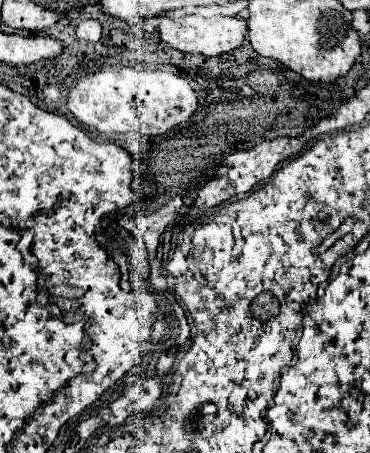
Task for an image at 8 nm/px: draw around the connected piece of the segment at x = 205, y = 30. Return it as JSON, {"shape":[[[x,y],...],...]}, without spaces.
{"shape":[[[160,16],[158,18],[158,32],[166,44],[170,44],[172,48],[176,48],[180,52],[202,54],[202,56],[222,56],[222,54],[232,52],[242,46],[242,42],[248,34],[248,26],[246,26],[246,20],[228,18],[228,16],[212,16],[212,18],[186,16],[180,20]]]}

